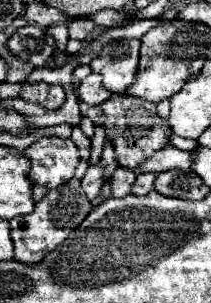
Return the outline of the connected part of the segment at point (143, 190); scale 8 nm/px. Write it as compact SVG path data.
M140 173L136 177L136 183L132 187L132 193L134 195L148 195L150 191L154 191L154 177L158 173Z

